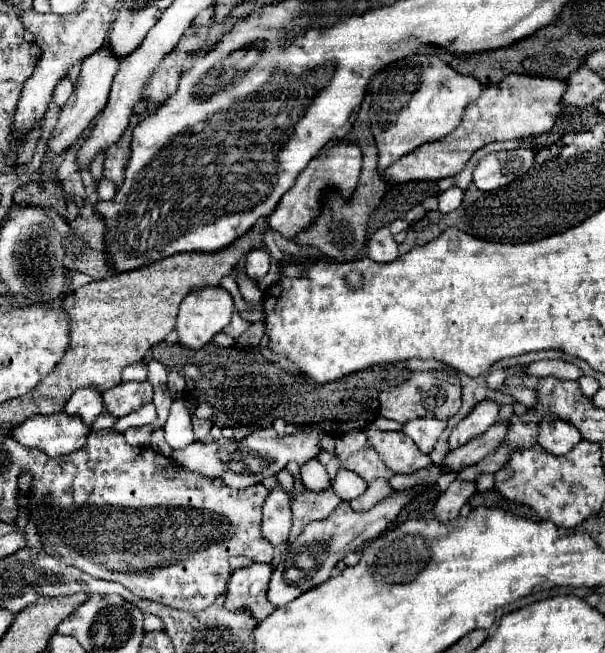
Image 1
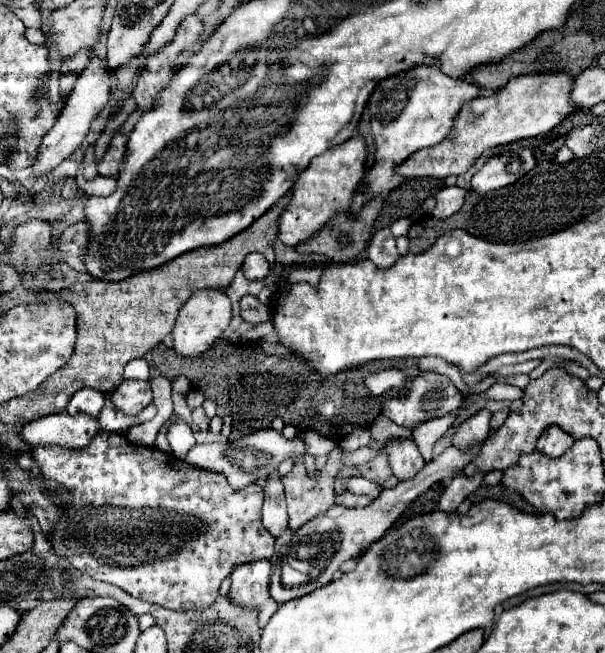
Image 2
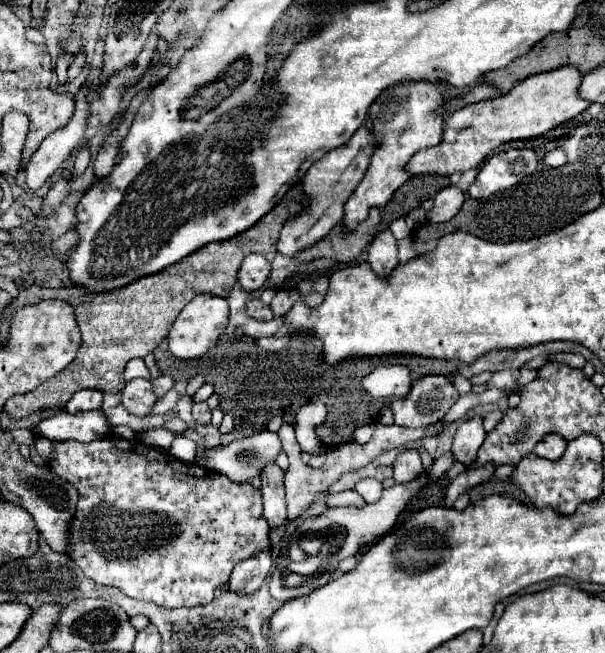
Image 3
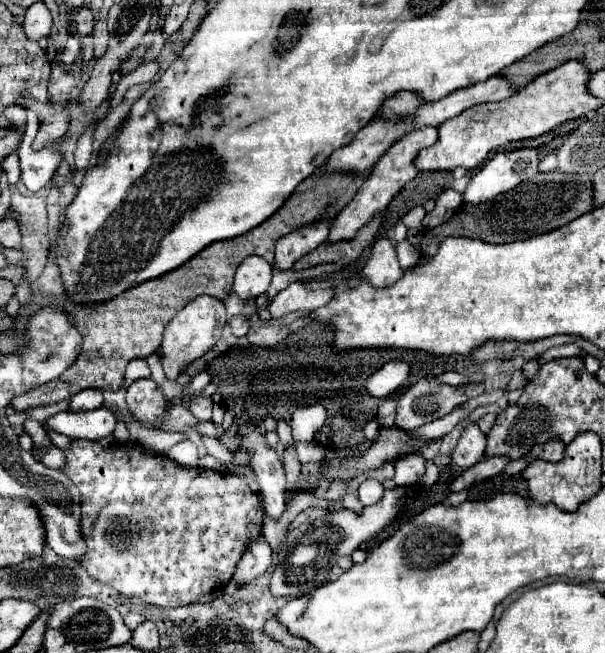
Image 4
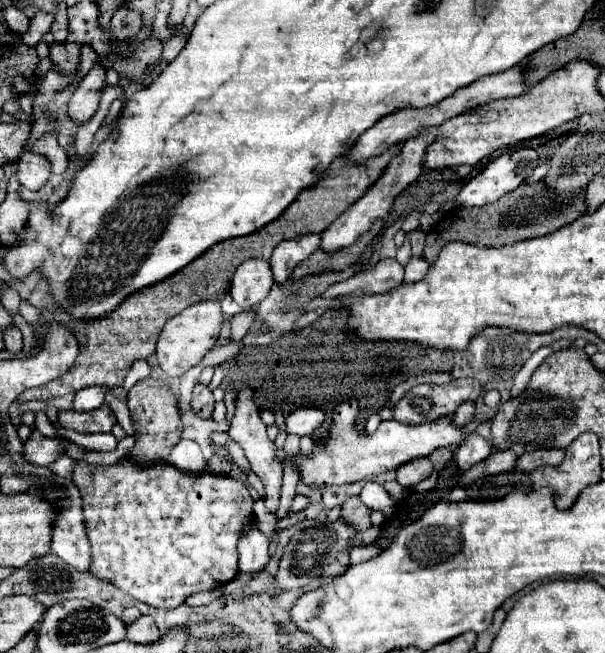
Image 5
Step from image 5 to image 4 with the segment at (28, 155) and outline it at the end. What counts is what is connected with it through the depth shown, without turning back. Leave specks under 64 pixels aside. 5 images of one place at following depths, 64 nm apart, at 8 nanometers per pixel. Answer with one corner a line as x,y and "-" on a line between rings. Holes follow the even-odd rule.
26,110
26,131
20,143
20,168
22,168
22,180
30,192
42,190
56,174
56,168
60,164
60,158
64,158
64,146
72,140
70,132
66,132
60,140
54,144
44,146
42,150
34,152
31,145
33,137
39,128
39,120
34,112

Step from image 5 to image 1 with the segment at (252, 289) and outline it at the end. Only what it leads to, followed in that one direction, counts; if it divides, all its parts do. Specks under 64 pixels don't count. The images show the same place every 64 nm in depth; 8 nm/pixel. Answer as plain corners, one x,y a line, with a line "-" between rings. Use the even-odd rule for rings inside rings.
256,248
252,252
248,252
248,258
246,258
246,274
252,278
252,280
262,280
270,270
270,252
264,250
264,248

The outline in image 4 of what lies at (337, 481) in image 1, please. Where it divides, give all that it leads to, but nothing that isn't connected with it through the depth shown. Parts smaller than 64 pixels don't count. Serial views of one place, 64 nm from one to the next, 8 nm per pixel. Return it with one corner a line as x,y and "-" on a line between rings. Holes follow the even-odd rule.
364,480
358,488
358,498
362,500
364,506
376,504
384,494
384,486
378,480

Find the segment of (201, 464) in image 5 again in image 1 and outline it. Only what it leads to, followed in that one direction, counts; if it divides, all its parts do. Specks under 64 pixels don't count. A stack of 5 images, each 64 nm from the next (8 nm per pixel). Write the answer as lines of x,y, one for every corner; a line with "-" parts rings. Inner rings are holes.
174,398
172,406
170,406
170,416
164,424
164,432
166,432
166,442
174,450
180,450
194,440
192,418
190,418
190,412
184,406
182,398

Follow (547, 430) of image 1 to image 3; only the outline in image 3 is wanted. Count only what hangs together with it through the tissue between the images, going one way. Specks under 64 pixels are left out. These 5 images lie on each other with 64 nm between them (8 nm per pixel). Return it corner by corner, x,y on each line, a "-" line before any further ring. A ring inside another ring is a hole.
548,434
544,440
538,442
534,452
548,460
558,460
564,454
566,446
568,446
568,442
564,438
560,438
560,434

